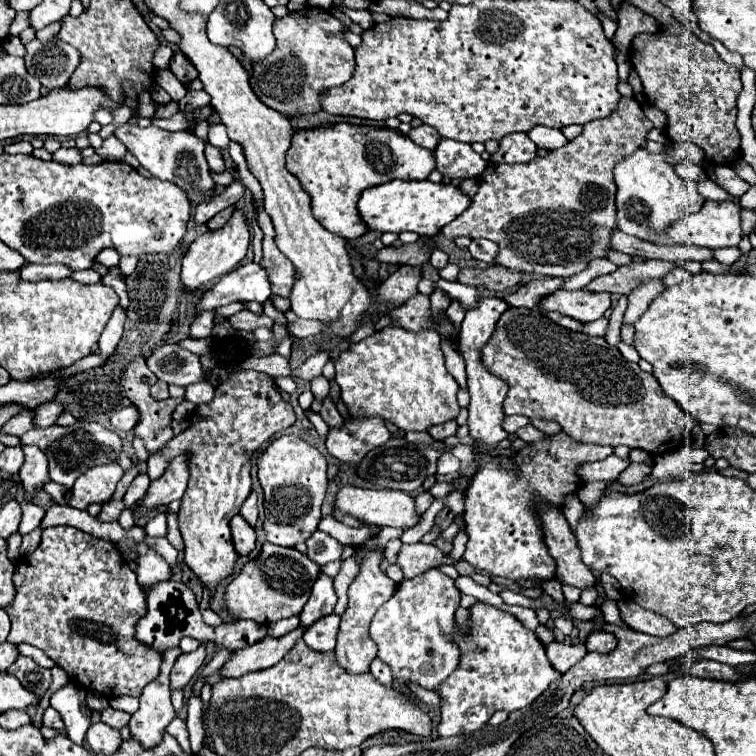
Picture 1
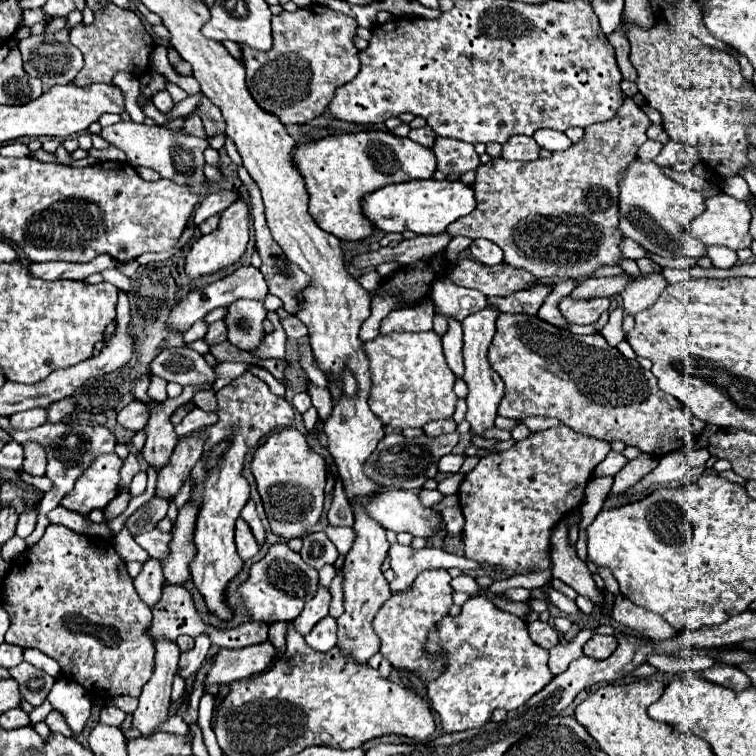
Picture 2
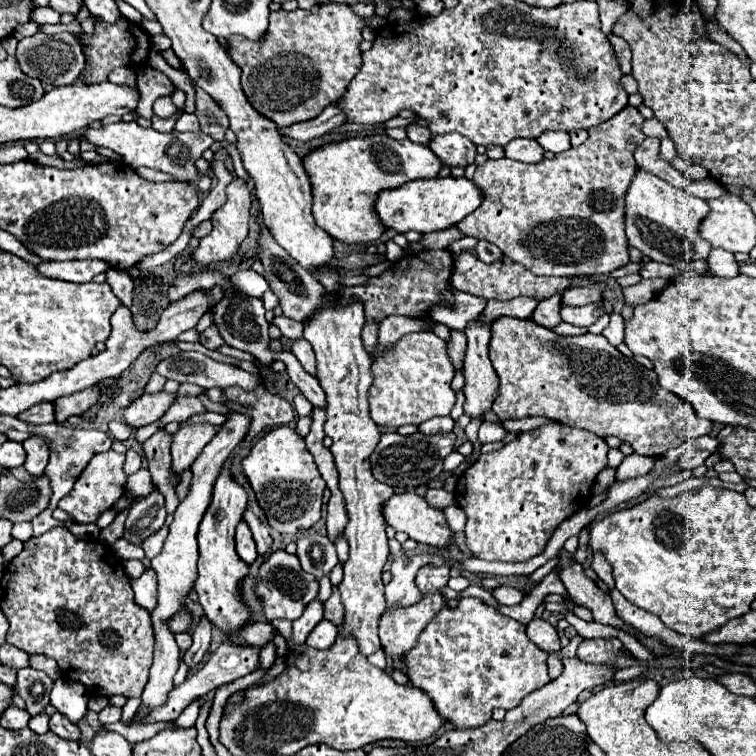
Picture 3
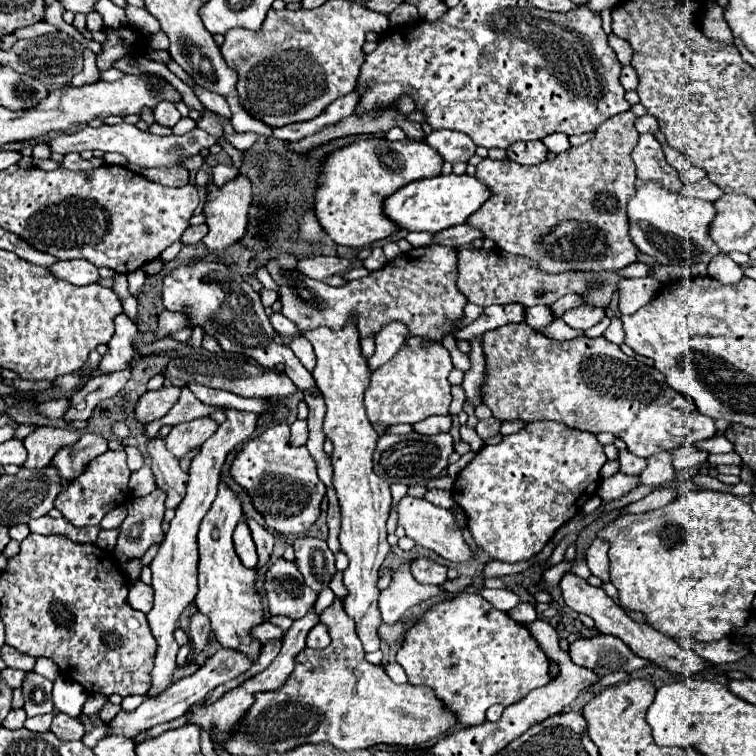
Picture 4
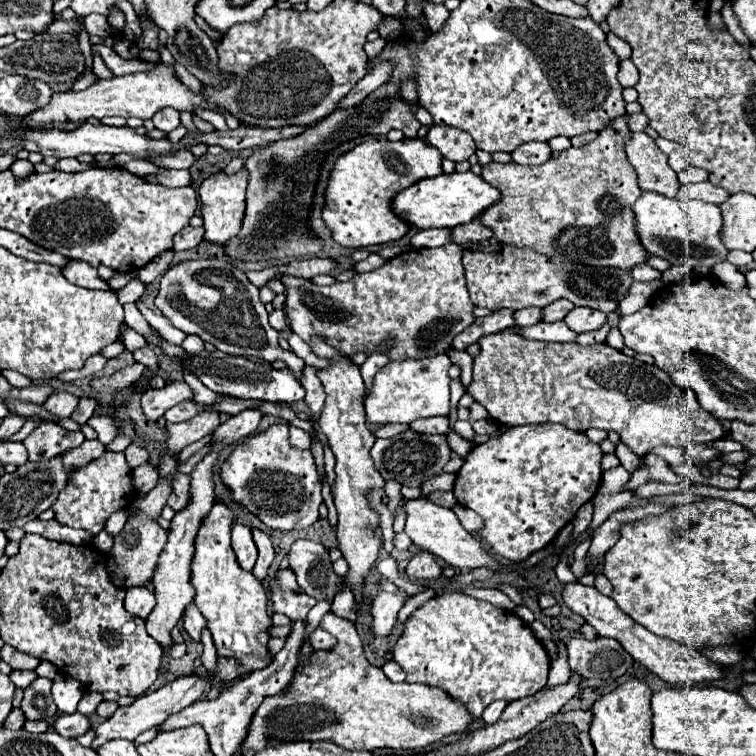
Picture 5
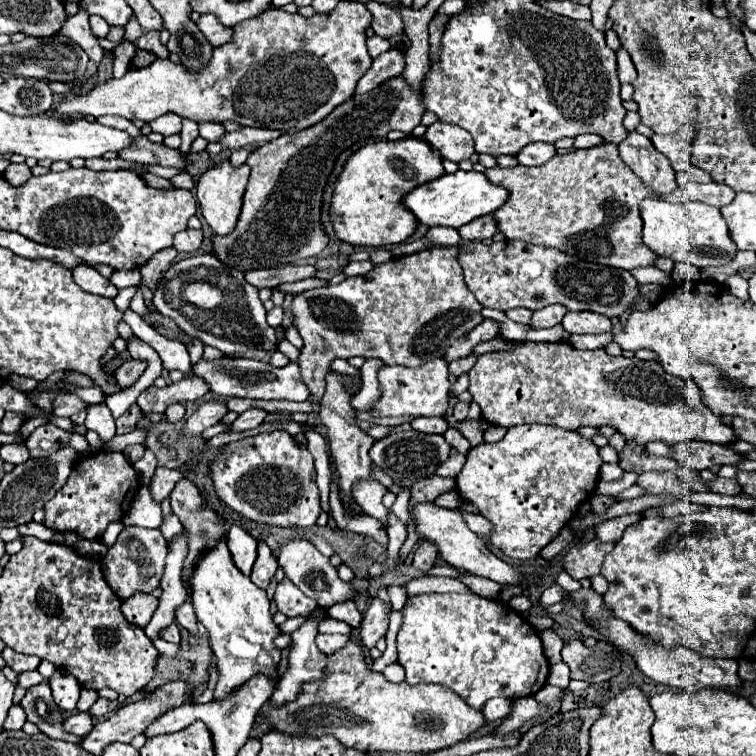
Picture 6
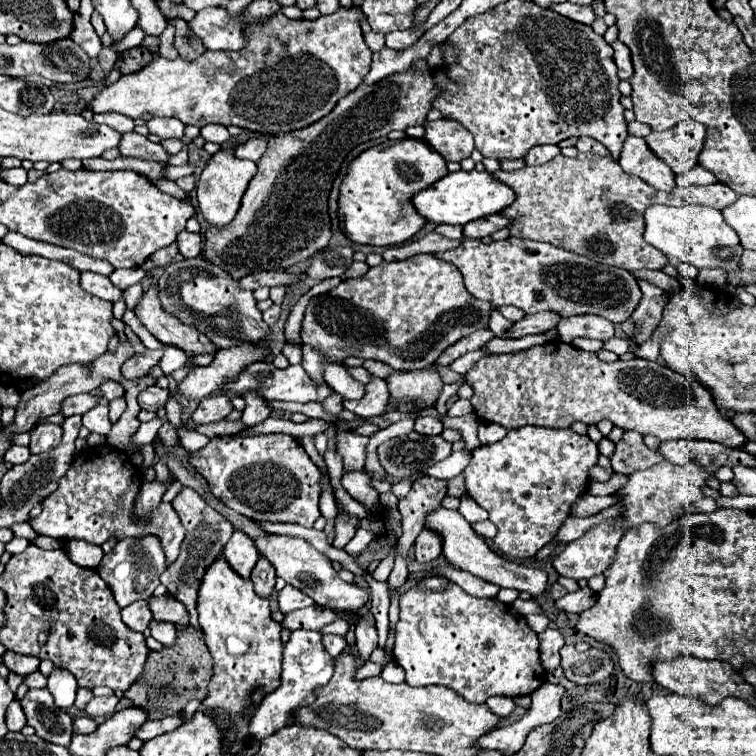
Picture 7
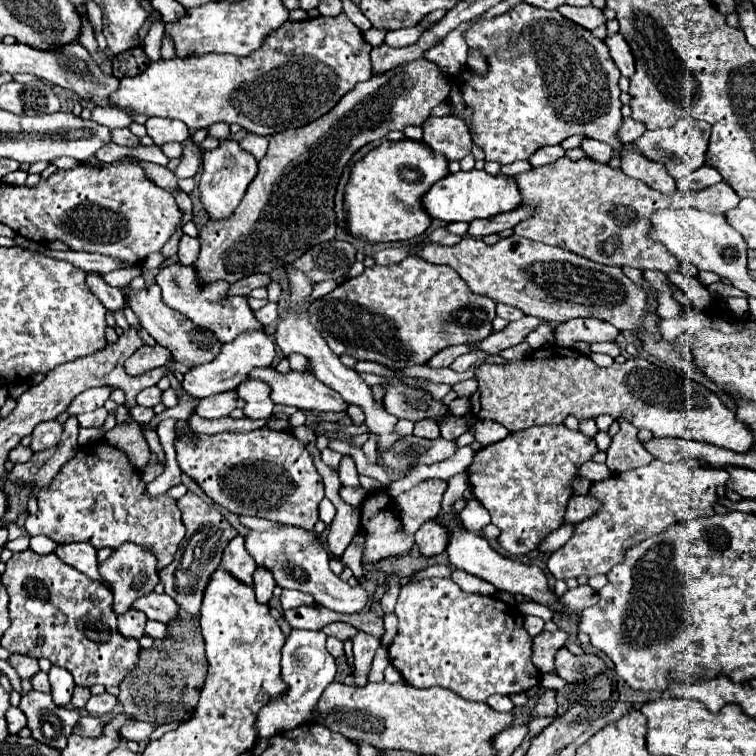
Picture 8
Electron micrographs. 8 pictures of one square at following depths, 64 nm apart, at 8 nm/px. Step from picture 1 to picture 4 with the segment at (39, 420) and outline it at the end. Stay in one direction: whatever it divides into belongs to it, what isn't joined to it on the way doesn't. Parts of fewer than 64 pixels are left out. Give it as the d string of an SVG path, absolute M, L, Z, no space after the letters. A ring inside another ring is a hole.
M130 370L94 376L76 394L70 396L70 406L68 406L68 412L64 414L64 420L66 422L88 420L90 414L92 414L92 410L102 400L116 396L124 388L124 384L128 382L128 378L130 378Z

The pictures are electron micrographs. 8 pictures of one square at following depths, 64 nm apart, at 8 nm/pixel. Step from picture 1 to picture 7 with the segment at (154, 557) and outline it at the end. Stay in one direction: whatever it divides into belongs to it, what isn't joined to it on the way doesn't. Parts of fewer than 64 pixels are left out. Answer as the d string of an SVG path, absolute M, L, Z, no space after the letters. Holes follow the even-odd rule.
M136 600L136 604L122 610L122 620L136 632L144 632L152 622L152 612L148 610L148 600Z

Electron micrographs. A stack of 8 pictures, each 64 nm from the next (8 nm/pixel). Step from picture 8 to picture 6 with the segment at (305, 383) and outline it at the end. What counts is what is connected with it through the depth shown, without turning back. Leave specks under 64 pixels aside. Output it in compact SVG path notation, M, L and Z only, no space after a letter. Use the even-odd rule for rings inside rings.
M222 356L218 360L204 360L200 358L194 364L194 374L206 380L210 390L222 398L238 396L238 398L260 398L260 400L294 400L294 402L304 402L308 400L308 388L302 382L300 368L296 362L290 362L284 368L272 368L266 362L250 360L250 358L232 358L232 356Z

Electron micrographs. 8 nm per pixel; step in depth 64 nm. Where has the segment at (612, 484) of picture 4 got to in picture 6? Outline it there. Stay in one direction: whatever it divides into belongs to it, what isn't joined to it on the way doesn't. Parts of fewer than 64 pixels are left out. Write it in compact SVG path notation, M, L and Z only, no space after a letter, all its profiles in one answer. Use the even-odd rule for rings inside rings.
M604 464L602 470L600 470L600 478L604 482L614 482L614 480L618 480L622 476L624 476L624 470L618 464Z

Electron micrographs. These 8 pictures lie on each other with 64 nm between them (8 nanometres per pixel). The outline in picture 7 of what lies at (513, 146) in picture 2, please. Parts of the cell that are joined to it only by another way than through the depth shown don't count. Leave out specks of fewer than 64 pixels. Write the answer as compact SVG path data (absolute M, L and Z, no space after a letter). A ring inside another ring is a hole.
M536 146L536 148L530 148L528 154L524 156L524 162L526 166L538 166L538 164L546 164L550 162L554 156L560 154L560 148L558 146Z

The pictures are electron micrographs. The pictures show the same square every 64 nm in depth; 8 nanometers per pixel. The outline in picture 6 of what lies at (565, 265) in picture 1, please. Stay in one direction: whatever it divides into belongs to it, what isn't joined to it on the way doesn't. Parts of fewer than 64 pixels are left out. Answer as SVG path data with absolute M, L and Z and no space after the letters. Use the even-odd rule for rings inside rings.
M602 142L596 148L556 154L546 164L536 168L528 168L520 164L514 168L494 166L488 168L484 174L492 184L508 190L508 200L492 214L492 218L498 224L498 232L506 240L524 240L528 244L556 248L560 252L568 252L570 256L578 256L594 264L622 268L622 270L652 266L654 260L658 258L642 242L642 234L640 234L642 220L638 208L646 196L656 196L656 194L638 180L638 176L624 164L624 160L620 160L618 144Z

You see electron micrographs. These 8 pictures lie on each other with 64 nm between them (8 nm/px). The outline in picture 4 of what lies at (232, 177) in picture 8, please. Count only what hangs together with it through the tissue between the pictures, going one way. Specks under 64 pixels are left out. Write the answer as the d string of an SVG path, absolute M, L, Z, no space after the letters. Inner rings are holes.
M238 174L224 188L208 186L208 200L204 206L204 214L206 214L206 224L210 226L210 232L202 240L208 252L224 252L246 234L250 206L252 206L252 184L244 174Z

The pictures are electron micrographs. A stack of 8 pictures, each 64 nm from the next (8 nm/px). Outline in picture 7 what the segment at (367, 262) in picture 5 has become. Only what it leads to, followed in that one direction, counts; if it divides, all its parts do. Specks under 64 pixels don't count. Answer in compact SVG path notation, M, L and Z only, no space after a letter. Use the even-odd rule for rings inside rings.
M354 261L346 271L346 277L344 274L342 276L342 279L344 280L345 278L349 279L349 278L360 277L364 275L368 270L369 266L367 265L366 262Z

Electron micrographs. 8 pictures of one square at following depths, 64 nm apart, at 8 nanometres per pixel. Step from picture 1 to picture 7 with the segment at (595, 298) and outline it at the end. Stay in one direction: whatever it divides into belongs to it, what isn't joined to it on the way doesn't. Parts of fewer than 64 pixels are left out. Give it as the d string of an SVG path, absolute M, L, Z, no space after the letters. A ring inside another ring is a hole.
M568 316L560 320L558 332L560 332L560 340L566 344L572 342L572 338L576 336L610 340L614 336L614 324L604 320L602 316Z

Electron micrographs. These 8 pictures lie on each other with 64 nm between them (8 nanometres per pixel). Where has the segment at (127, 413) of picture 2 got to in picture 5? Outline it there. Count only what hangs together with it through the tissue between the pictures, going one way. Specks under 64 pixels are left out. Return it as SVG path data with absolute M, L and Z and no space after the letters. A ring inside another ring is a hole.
M170 382L160 390L148 388L142 394L142 410L148 420L158 420L164 416L164 412L182 400L192 398L192 390L186 382Z

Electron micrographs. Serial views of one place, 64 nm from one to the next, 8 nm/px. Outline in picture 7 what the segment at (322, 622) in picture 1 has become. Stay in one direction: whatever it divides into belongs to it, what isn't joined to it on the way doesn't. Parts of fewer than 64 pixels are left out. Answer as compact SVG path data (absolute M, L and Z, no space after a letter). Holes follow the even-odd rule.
M324 634L322 636L322 644L324 644L324 648L328 650L328 654L332 658L336 658L348 646L346 644L346 638L344 636L336 636L336 634Z

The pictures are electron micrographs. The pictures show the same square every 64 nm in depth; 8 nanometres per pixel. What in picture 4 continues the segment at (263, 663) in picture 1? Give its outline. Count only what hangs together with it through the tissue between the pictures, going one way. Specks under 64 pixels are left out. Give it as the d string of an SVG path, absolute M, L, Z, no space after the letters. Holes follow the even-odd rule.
M218 648L214 656L210 656L194 674L186 676L186 678L180 678L178 682L174 682L170 688L166 688L160 696L156 698L144 698L144 702L134 710L134 712L120 712L112 722L112 732L110 734L120 734L120 736L136 736L138 732L142 730L148 730L156 724L162 724L162 722L170 722L178 716L182 716L190 706L206 700L208 692L212 692L216 686L220 684L226 684L230 680L236 680L238 676L242 676L244 672L248 672L252 666L252 660L248 660L248 656L244 656L244 652L236 652L232 648Z

